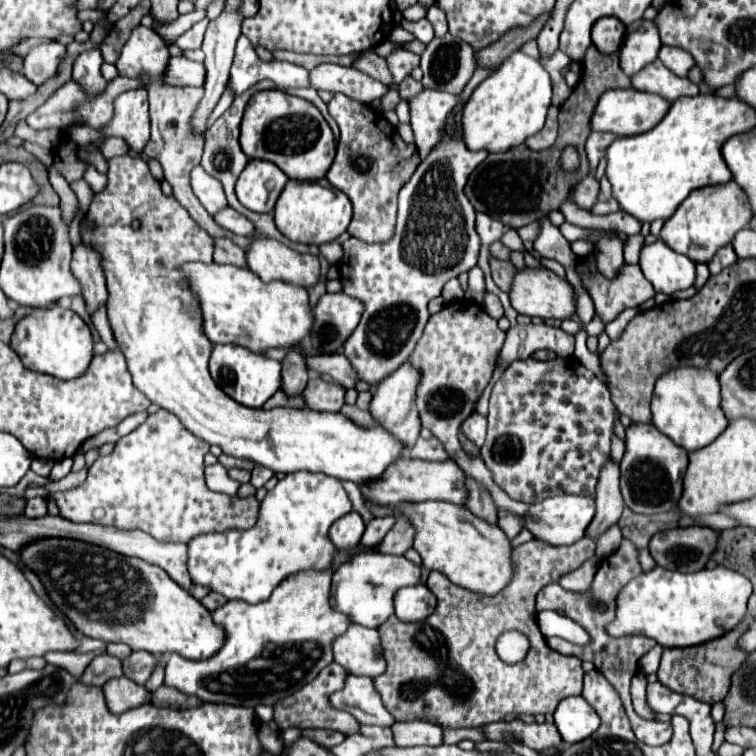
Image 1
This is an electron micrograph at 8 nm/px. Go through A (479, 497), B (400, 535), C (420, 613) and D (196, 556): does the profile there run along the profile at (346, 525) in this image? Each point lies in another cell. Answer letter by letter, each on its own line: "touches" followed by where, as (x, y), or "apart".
A: apart
B: apart
C: apart
D: touches (330, 528)

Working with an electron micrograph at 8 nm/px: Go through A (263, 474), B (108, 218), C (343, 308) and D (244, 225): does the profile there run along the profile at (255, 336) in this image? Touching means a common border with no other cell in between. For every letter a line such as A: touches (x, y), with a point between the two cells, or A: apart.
A: apart
B: touches (193, 295)
C: touches (311, 325)
D: apart

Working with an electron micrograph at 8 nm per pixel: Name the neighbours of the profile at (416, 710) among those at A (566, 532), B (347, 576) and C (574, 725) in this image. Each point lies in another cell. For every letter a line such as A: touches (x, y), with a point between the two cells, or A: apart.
A: touches (558, 545)
B: touches (384, 621)
C: touches (563, 699)

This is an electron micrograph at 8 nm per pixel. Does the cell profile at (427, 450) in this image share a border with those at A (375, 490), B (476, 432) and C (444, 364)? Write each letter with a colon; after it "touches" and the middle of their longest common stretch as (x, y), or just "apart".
A: touches (426, 459)
B: apart
C: touches (441, 444)

